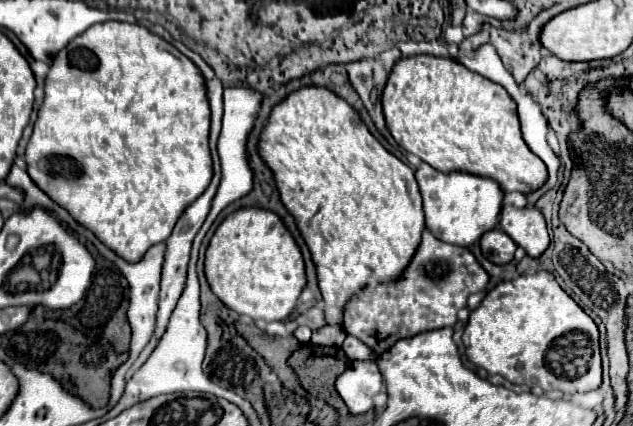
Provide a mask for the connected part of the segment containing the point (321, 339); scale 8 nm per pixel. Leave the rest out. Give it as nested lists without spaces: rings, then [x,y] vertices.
[[[326,325],[320,330],[316,330],[316,338],[311,338],[313,345],[340,347],[345,340],[346,333],[339,326]]]

